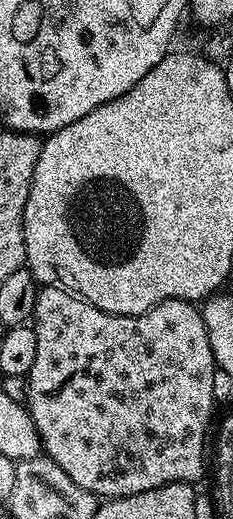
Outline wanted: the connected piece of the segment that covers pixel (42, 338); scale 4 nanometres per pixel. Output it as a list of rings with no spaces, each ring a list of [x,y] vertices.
[[[44,285],[39,290],[35,300],[35,316],[33,328],[37,335],[37,359],[33,359],[33,367],[27,377],[27,410],[35,424],[39,436],[42,452],[77,487],[95,494],[100,499],[112,497],[128,497],[137,495],[141,491],[153,491],[162,485],[186,481],[198,482],[198,477],[203,473],[203,448],[208,448],[209,433],[207,428],[211,425],[211,412],[217,409],[217,402],[213,395],[213,375],[217,372],[215,356],[209,343],[209,335],[205,331],[203,314],[192,302],[189,301],[163,301],[157,307],[145,311],[136,317],[113,315],[93,307],[93,303],[75,296],[62,285]]]

